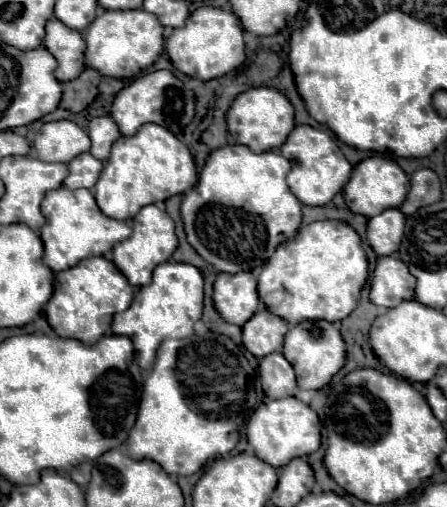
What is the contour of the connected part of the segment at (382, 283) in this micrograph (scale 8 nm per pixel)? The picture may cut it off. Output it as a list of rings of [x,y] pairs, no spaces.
[[[393,255],[379,257],[371,277],[369,299],[379,307],[397,307],[401,301],[409,301],[415,295],[415,277],[405,263]]]

